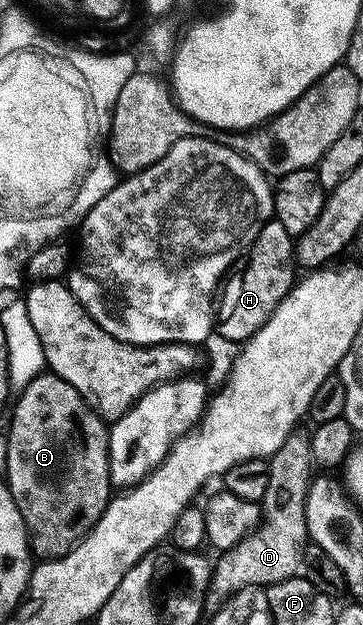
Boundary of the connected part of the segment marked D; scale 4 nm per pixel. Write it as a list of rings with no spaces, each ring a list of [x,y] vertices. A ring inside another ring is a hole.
[[[296,432],[291,434],[268,460],[268,464],[268,492],[264,492],[260,503],[263,515],[260,529],[225,551],[219,557],[222,558],[219,562],[213,563],[210,594],[213,601],[215,598],[215,603],[225,602],[233,594],[249,586],[265,588],[280,580],[293,578],[301,567],[302,551],[308,538],[306,498],[312,481],[310,466],[313,467],[314,464],[309,439]]]

